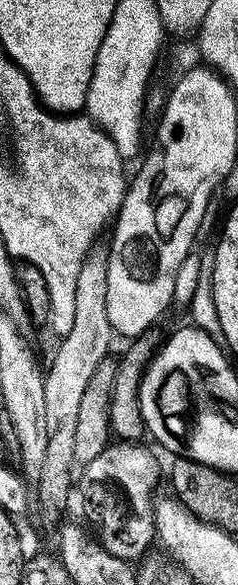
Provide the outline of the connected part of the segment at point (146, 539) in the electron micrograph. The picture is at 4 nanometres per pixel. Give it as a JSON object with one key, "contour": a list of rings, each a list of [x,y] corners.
{"contour":[[[116,442],[106,446],[104,452],[100,452],[90,465],[84,468],[87,481],[104,482],[115,486],[123,494],[129,514],[126,517],[121,537],[108,539],[104,547],[114,557],[119,557],[129,562],[141,559],[142,555],[155,541],[154,495],[152,496],[160,480],[160,464],[157,458],[141,443]]]}

